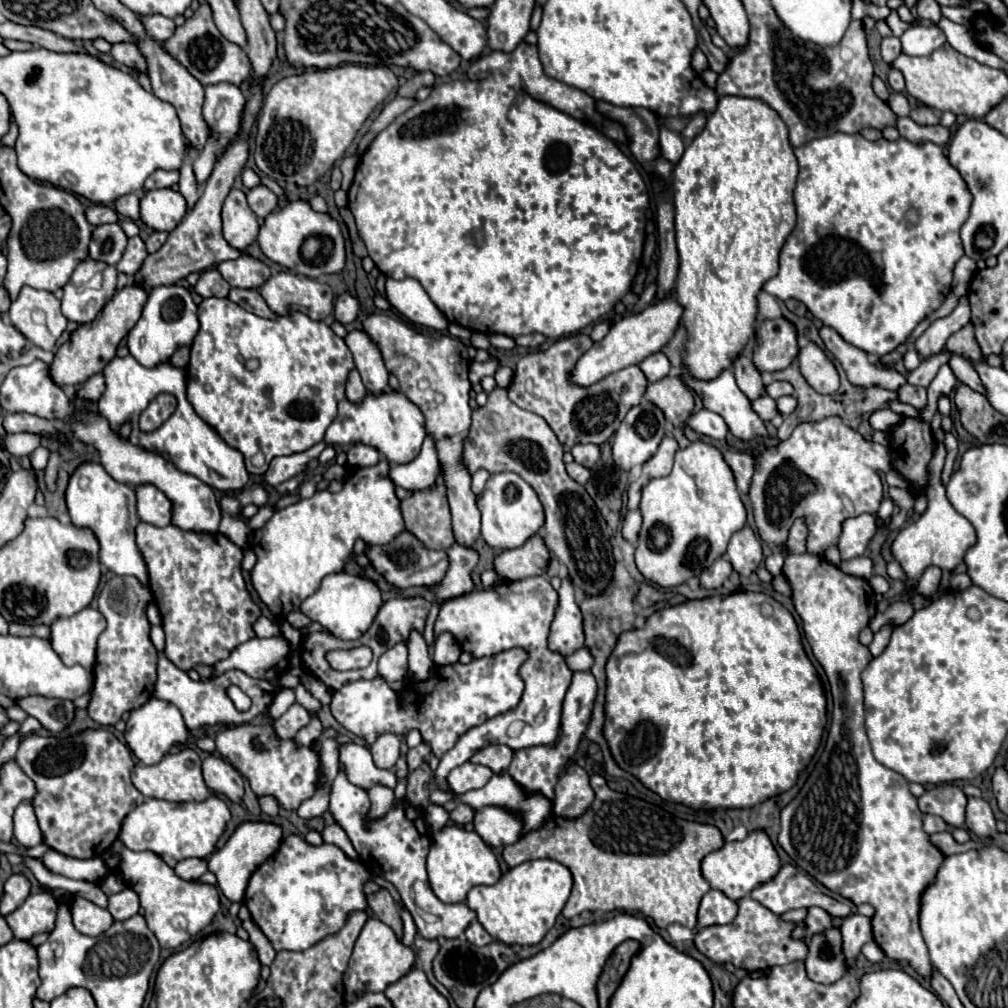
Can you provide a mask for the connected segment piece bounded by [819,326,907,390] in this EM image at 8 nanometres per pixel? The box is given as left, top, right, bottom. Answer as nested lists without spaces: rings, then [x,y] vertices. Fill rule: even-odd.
[[[823,326],[819,334],[821,334],[827,350],[841,362],[841,366],[853,386],[859,386],[859,388],[879,386],[885,390],[897,390],[899,386],[903,386],[907,382],[893,366],[871,364],[867,358],[867,352],[847,344],[833,328]]]

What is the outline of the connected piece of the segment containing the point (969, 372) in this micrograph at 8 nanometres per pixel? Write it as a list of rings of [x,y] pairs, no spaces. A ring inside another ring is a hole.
[[[949,354],[947,364],[951,366],[951,370],[953,370],[953,374],[957,376],[959,382],[975,388],[977,392],[983,392],[983,384],[979,380],[979,374],[977,374],[977,370],[973,368],[973,364],[971,364],[971,360],[967,356],[963,356],[963,354]]]

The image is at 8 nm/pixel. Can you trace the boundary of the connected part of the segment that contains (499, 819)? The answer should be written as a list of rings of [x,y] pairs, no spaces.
[[[483,808],[473,818],[475,832],[491,848],[515,844],[521,838],[521,818],[503,808]]]

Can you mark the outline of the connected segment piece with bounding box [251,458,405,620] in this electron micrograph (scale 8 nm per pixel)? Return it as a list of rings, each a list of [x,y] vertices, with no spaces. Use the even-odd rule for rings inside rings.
[[[381,458],[375,466],[355,468],[355,474],[353,470],[347,474],[339,492],[315,492],[311,498],[275,512],[269,522],[253,534],[251,548],[257,554],[257,564],[251,570],[253,588],[275,618],[283,620],[319,588],[327,574],[343,570],[357,538],[369,546],[383,546],[395,540],[403,528],[401,500],[389,478],[389,462]]]

